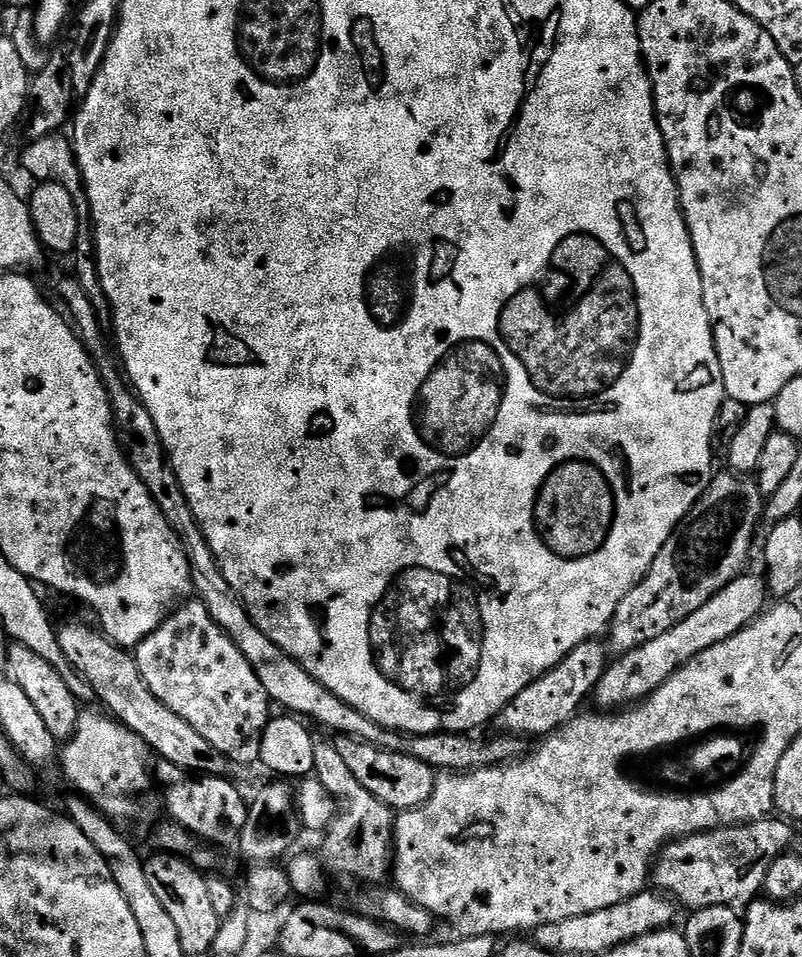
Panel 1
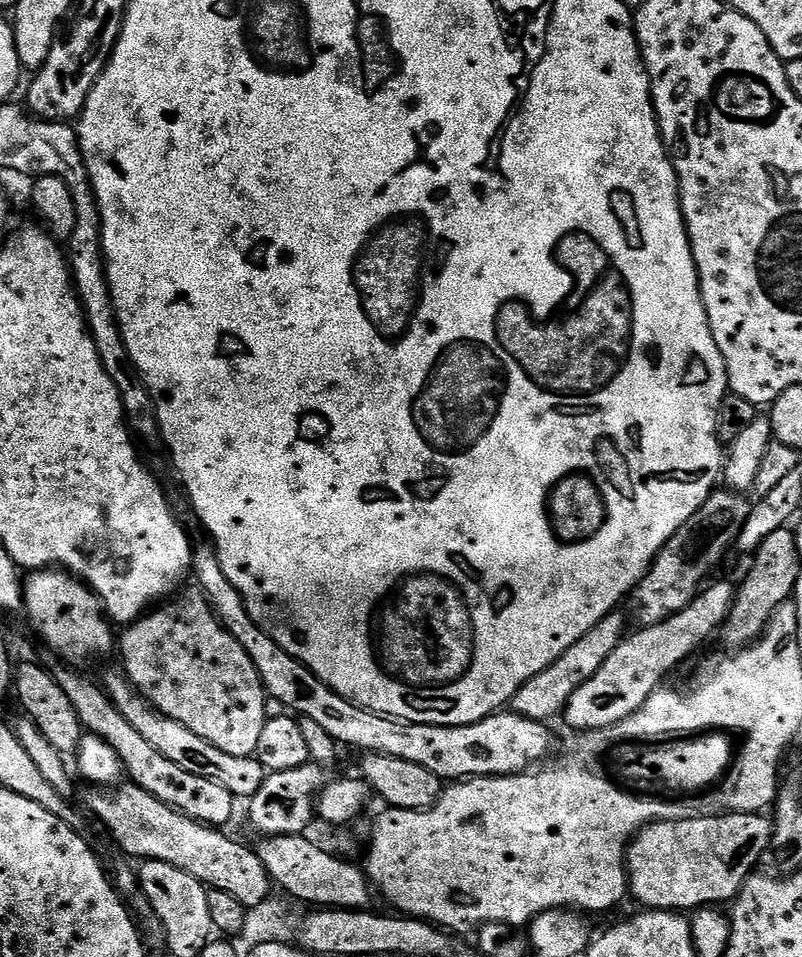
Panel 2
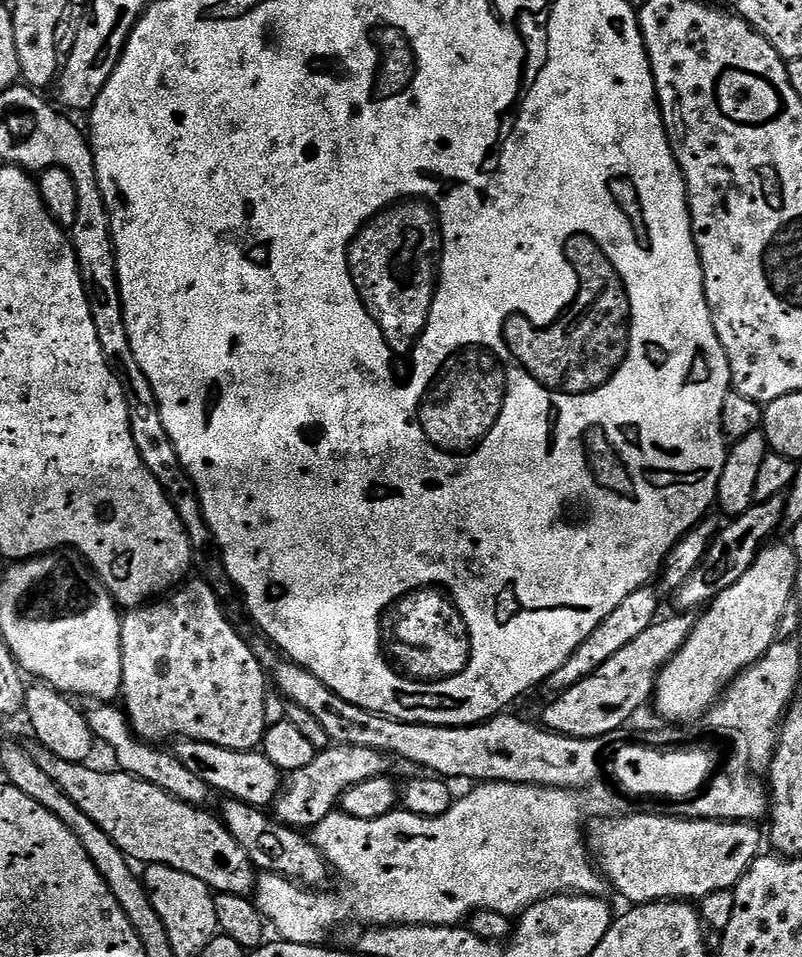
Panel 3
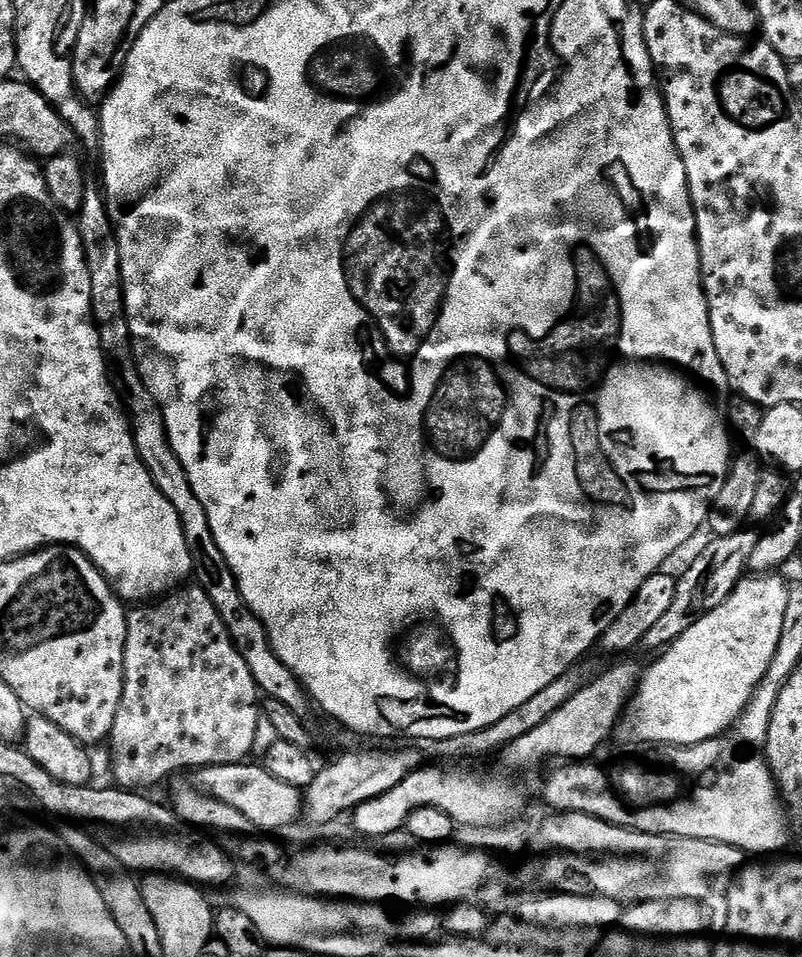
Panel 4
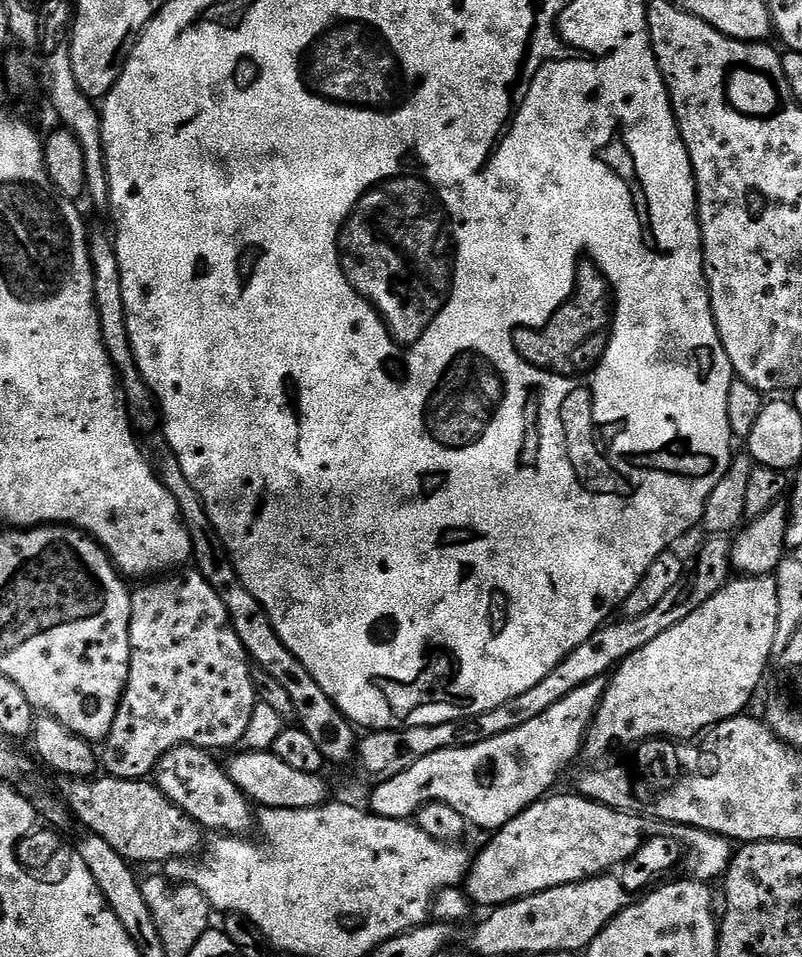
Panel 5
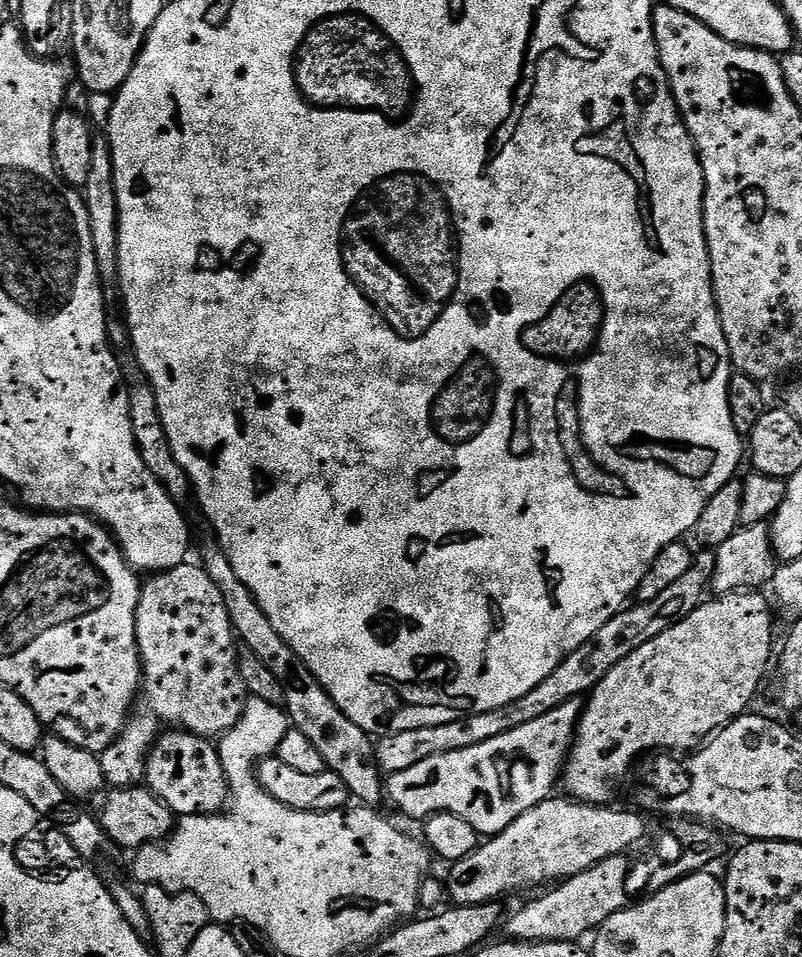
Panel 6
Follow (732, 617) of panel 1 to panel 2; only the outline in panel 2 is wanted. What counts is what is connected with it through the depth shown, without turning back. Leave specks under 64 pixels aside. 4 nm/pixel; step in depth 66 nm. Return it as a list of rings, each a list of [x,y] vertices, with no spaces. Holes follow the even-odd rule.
[[[712,584],[701,591],[696,599],[690,602],[678,614],[666,618],[649,628],[641,627],[640,632],[625,635],[619,646],[606,658],[606,662],[590,678],[590,682],[582,682],[578,690],[569,698],[568,705],[562,713],[577,733],[599,732],[601,728],[609,728],[622,718],[634,714],[649,698],[665,683],[664,680],[687,656],[696,652],[699,644],[704,644],[712,635],[723,629],[732,605],[736,598],[737,589],[728,584]]]

